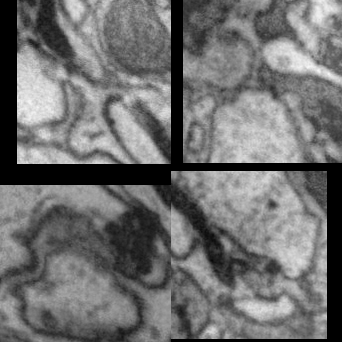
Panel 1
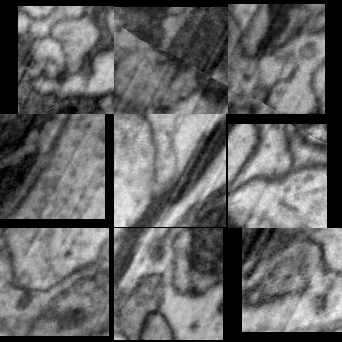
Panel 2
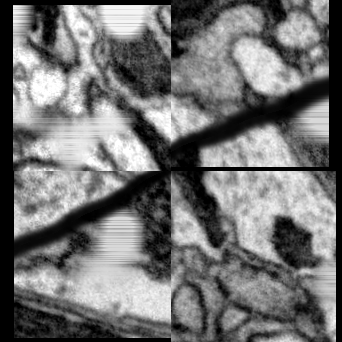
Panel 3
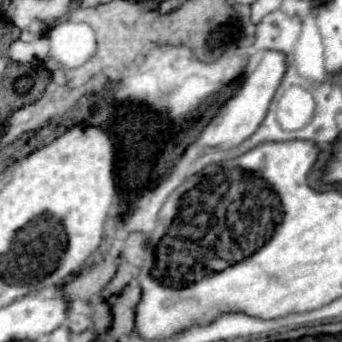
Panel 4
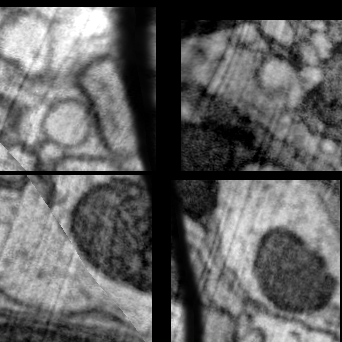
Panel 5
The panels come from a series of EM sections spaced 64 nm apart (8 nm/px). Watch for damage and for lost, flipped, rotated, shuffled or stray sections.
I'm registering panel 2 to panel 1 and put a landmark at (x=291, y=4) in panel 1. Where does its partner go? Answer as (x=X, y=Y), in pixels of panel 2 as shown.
(x=95, y=27)

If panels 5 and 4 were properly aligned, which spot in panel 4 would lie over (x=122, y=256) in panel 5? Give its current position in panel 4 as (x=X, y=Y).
(x=229, y=241)

